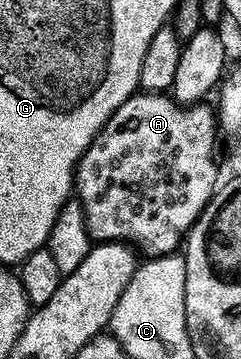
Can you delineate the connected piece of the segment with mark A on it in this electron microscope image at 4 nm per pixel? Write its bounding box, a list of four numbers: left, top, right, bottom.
[74,91,218,258]

